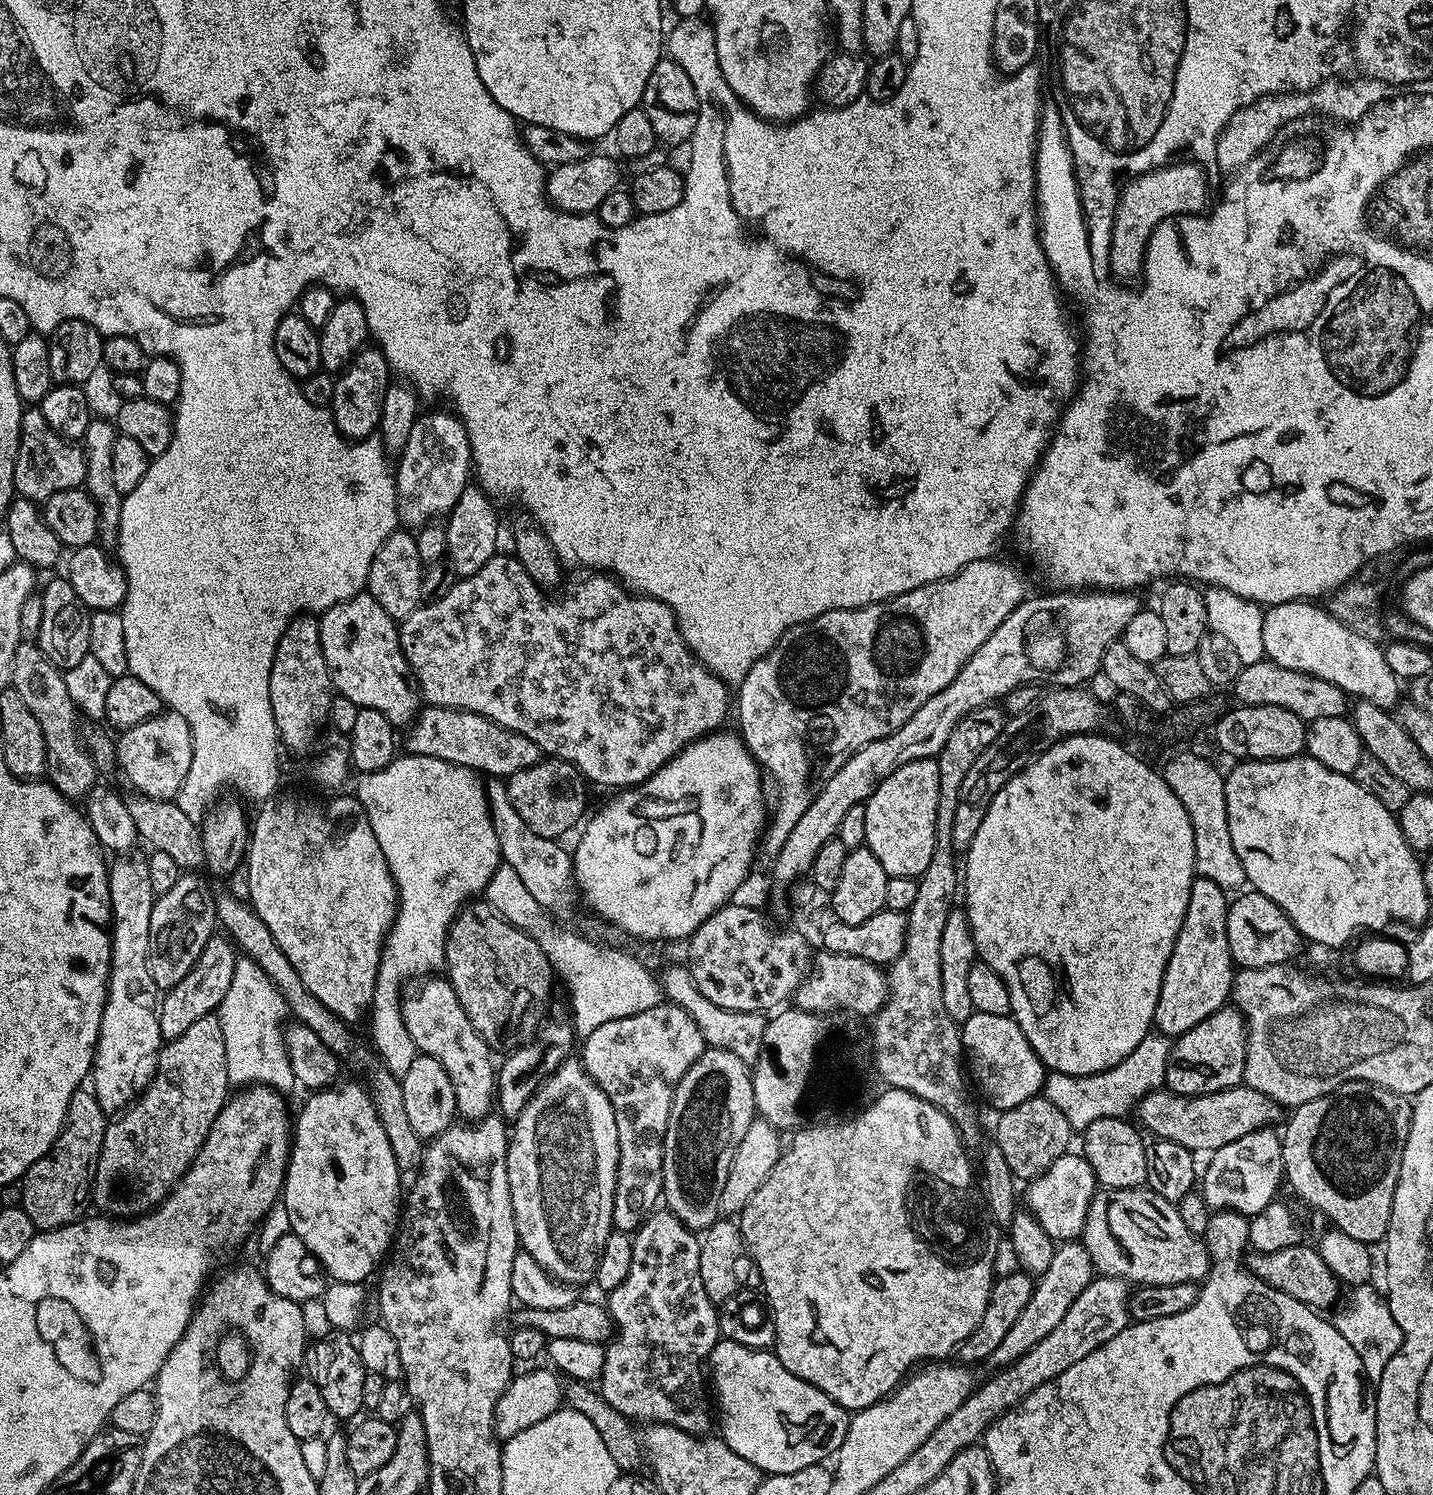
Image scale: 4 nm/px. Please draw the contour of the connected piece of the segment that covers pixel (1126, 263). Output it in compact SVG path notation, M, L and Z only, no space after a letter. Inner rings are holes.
M1195 162L1179 163L1139 173L1121 187L1113 216L1112 244L1108 255L1109 271L1115 279L1130 282L1130 279L1137 279L1143 273L1149 239L1162 221L1172 216L1197 215L1207 207L1210 185L1203 168Z

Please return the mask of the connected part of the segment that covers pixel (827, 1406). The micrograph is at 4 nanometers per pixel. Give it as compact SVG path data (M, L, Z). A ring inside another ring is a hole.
M721 1338L717 1340L714 1350L708 1356L708 1364L710 1365L710 1384L714 1389L714 1400L715 1403L716 1400L720 1403L720 1416L718 1412L718 1428L720 1424L719 1435L730 1446L730 1450L734 1450L734 1454L738 1454L738 1458L746 1458L746 1462L750 1462L755 1468L759 1468L761 1473L777 1476L778 1474L794 1474L794 1470L806 1470L806 1466L824 1464L827 1461L827 1456L832 1458L839 1453L842 1442L848 1433L848 1421L850 1419L848 1409L838 1406L838 1402L831 1400L825 1392L818 1390L810 1382L806 1382L802 1378L790 1374L790 1370L786 1370L786 1366L782 1366L782 1362L776 1357L775 1351L760 1351L739 1344L738 1341Z

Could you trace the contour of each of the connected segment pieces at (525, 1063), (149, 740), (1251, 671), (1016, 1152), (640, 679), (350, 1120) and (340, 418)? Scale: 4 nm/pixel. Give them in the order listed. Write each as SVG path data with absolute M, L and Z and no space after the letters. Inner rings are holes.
M545 1023L540 1031L532 1037L526 1044L520 1045L519 1048L513 1048L507 1053L508 1056L498 1068L496 1077L496 1099L499 1115L503 1116L505 1121L514 1122L526 1110L530 1098L543 1084L544 1079L553 1076L562 1066L564 1061L569 1059L572 1048L572 1036L574 1037L574 1028L571 1023L565 1024L548 1024Z
M164 710L138 726L123 729L119 736L115 741L116 762L119 771L124 771L131 791L154 800L175 800L182 782L186 782L192 761L192 739L186 718L177 712Z
M1267 658L1243 665L1236 680L1230 685L1230 692L1240 699L1237 701L1241 705L1282 706L1282 710L1298 714L1298 718L1305 722L1344 716L1350 708L1349 697L1338 686L1334 686L1334 682L1326 682L1326 678L1318 678L1302 670L1286 670L1286 666L1278 666Z
M1043 1095L1032 1096L1026 1102L1022 1102L1013 1108L1003 1109L996 1120L996 1136L994 1143L1002 1150L1002 1155L1010 1165L1010 1170L1017 1181L1030 1182L1034 1177L1040 1176L1051 1166L1060 1156L1069 1151L1074 1131L1070 1122L1066 1120L1065 1115L1061 1113L1053 1102L1044 1098Z
M497 554L490 558L490 562L486 562L486 566L482 566L482 570L478 570L478 574L457 579L455 586L450 590L450 594L446 594L442 598L425 603L423 606L413 610L405 620L399 621L398 631L400 634L400 645L402 646L402 654L406 658L411 675L418 685L419 695L423 697L423 699L425 696L425 698L428 699L425 701L427 701L429 705L438 708L461 708L467 712L482 714L486 718L498 722L498 726L506 726L506 730L514 730L518 734L526 734L526 738L530 738L530 742L534 742L540 747L541 753L547 754L549 757L556 757L560 760L568 760L577 768L585 781L591 782L592 784L593 782L596 784L605 784L606 787L612 788L611 790L623 790L641 784L643 780L653 776L653 774L656 773L671 756L681 752L687 744L693 744L693 742L699 740L701 736L706 736L710 732L717 731L717 729L723 725L720 723L722 723L727 716L730 716L730 688L729 685L715 676L713 672L709 672L706 665L686 646L686 642L680 633L680 624L676 621L676 616L670 610L670 606L666 606L661 600L656 600L653 596L633 594L616 579L615 575L609 574L603 570L588 570L580 575L584 576L580 576L577 580L569 582L568 593L566 593L561 600L555 600L555 598L552 597L554 595L549 594L544 588L537 585L534 578L530 578L530 574L526 574L526 570L520 565L520 562L516 559L515 555L508 554L508 556L503 556L503 554Z
M337 1083L331 1088L316 1090L312 1096L300 1108L300 1113L294 1116L294 1135L292 1137L292 1150L288 1154L288 1169L284 1172L284 1191L282 1204L290 1216L291 1231L306 1246L306 1250L312 1253L324 1272L328 1271L333 1281L338 1283L364 1284L367 1276L372 1271L375 1273L381 1267L382 1261L389 1255L394 1243L394 1237L398 1231L398 1225L402 1215L402 1188L400 1192L400 1179L402 1173L400 1167L394 1162L394 1150L390 1150L390 1142L386 1139L386 1130L382 1128L382 1122L378 1120L378 1114L374 1110L374 1102L369 1096L367 1087L360 1084Z
M375 346L361 348L334 379L334 398L330 411L338 431L353 442L371 437L380 427L382 398L389 383L388 359Z

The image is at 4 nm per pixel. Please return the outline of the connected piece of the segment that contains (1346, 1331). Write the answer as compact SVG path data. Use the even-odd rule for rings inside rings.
M1373 1283L1353 1287L1348 1302L1335 1311L1337 1314L1333 1315L1332 1321L1338 1332L1346 1338L1350 1346L1354 1347L1354 1352L1362 1359L1365 1379L1369 1383L1377 1384L1387 1363L1401 1349L1404 1335L1390 1312L1387 1299L1374 1287Z

